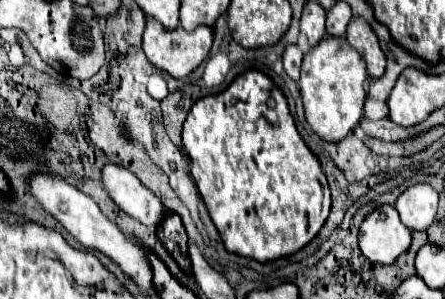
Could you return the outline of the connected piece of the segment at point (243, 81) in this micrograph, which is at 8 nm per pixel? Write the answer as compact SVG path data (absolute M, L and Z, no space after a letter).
M247 70L241 76L237 76L223 92L211 94L211 96L205 96L205 98L197 100L193 104L193 108L189 110L189 116L187 116L185 124L183 124L183 148L185 148L187 158L189 158L191 176L193 176L195 184L199 188L199 194L201 194L201 198L203 198L203 202L205 202L209 214L211 214L211 220L217 226L217 230L221 234L221 240L225 242L225 248L229 252L235 252L239 256L247 256L247 258L253 258L253 260L259 260L259 262L277 260L277 258L283 258L283 256L289 256L289 254L295 254L297 250L301 250L305 244L309 244L315 238L315 234L325 224L325 220L329 216L329 208L331 208L331 194L329 194L327 178L325 178L325 174L321 170L321 164L319 164L317 156L307 148L307 144L299 136L283 92L263 72Z

